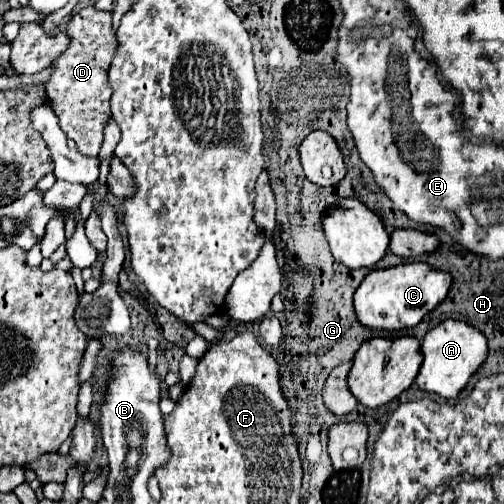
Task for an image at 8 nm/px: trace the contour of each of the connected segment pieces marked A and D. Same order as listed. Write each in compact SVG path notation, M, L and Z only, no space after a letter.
M446 319L440 325L436 325L432 331L424 335L420 345L422 345L424 361L416 375L416 383L420 391L436 393L444 399L454 399L466 387L472 373L482 365L482 361L488 355L486 337L468 323L456 319Z
M86 7L70 17L64 25L72 33L72 45L52 63L54 73L46 85L46 93L54 103L54 113L60 119L62 131L68 139L76 141L78 153L86 157L98 157L102 147L102 131L110 117L110 95L108 85L108 67L112 53L116 51L116 33L112 29L112 13Z

